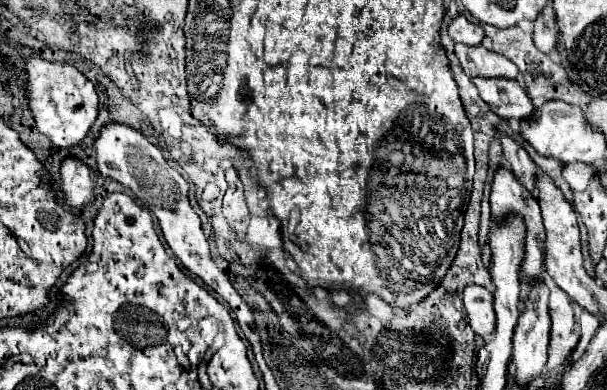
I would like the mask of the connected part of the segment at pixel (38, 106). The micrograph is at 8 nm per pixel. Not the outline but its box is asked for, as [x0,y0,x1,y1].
[24,53,98,149]

